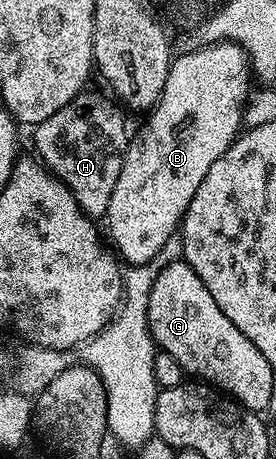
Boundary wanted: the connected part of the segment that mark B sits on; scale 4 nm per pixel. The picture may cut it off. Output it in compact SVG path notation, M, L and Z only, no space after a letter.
M216 42L173 57L166 76L166 88L162 88L158 104L147 111L145 118L148 119L141 124L140 131L131 135L122 172L118 172L118 181L110 195L110 208L106 215L108 234L112 237L115 253L125 263L128 261L129 267L135 268L154 260L162 244L179 231L186 208L190 208L190 200L194 200L194 192L198 192L198 184L202 184L206 172L210 172L210 164L214 164L214 160L218 160L218 156L222 156L222 152L226 152L237 134L241 133L244 102L250 93L248 78L248 53L234 42Z

